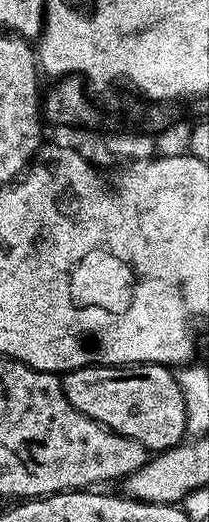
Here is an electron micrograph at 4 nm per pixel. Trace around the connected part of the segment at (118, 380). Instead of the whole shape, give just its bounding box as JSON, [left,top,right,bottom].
[62,365,188,451]

